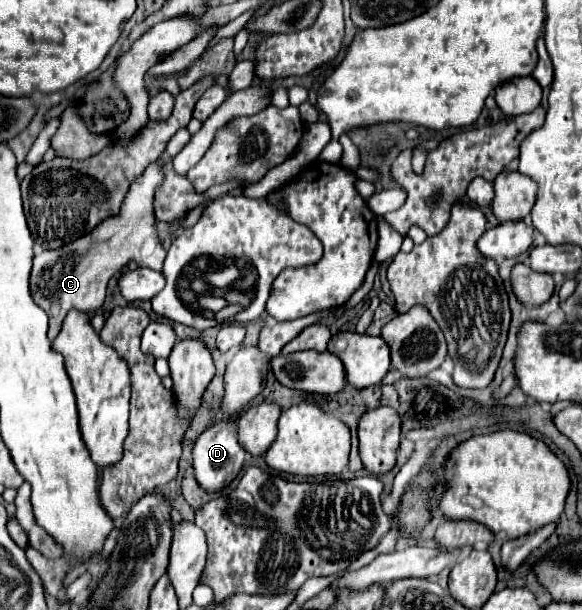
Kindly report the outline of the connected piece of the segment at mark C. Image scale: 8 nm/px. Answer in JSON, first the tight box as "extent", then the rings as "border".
{"extent":[29,157,167,341],"border":[[[159,157],[139,177],[135,177],[117,215],[107,217],[93,231],[67,243],[65,247],[41,251],[33,257],[29,289],[33,301],[49,315],[49,333],[47,333],[49,341],[57,337],[69,309],[79,309],[85,313],[99,309],[105,301],[105,289],[109,279],[115,273],[127,269],[131,261],[161,271],[167,251],[159,241],[157,221],[153,213],[153,197],[155,191],[163,185],[165,179],[163,167],[165,159]]]}

